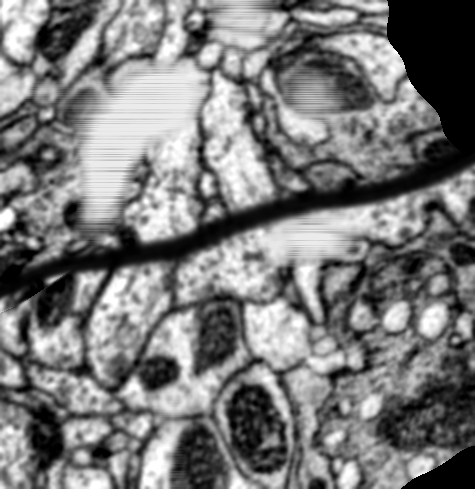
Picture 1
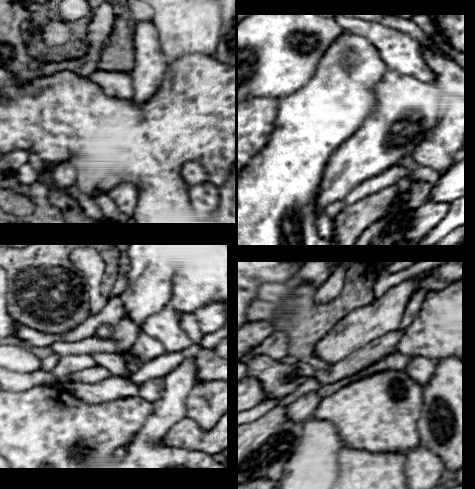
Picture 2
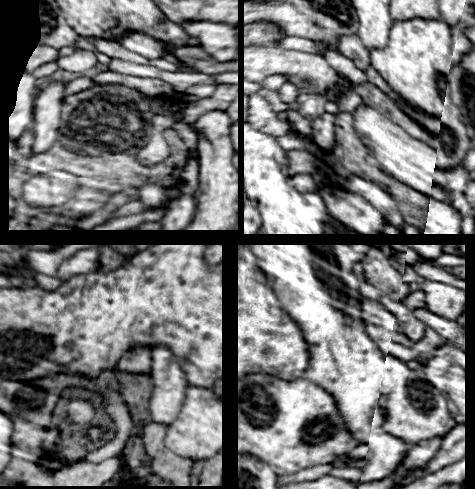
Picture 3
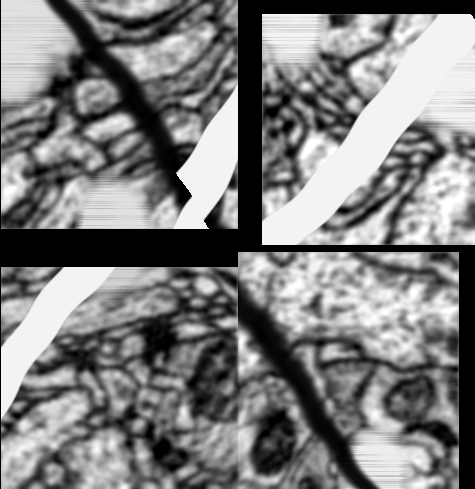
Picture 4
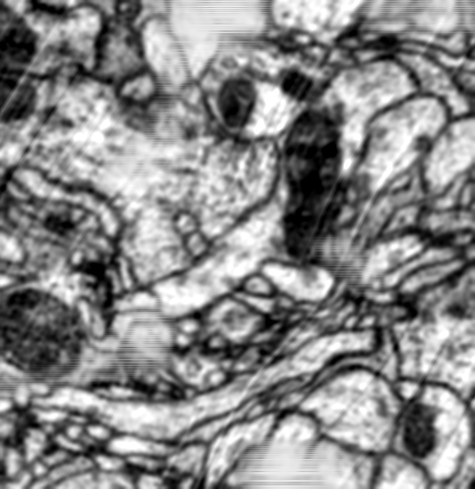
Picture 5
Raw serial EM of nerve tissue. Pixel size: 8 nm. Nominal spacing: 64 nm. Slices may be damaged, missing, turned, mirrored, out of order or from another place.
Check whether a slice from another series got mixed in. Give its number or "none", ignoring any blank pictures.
none

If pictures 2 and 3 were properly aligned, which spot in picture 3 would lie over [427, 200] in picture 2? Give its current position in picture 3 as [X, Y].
[438, 325]

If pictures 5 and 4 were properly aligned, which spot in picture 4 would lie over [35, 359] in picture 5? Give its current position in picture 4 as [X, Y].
[236, 352]

